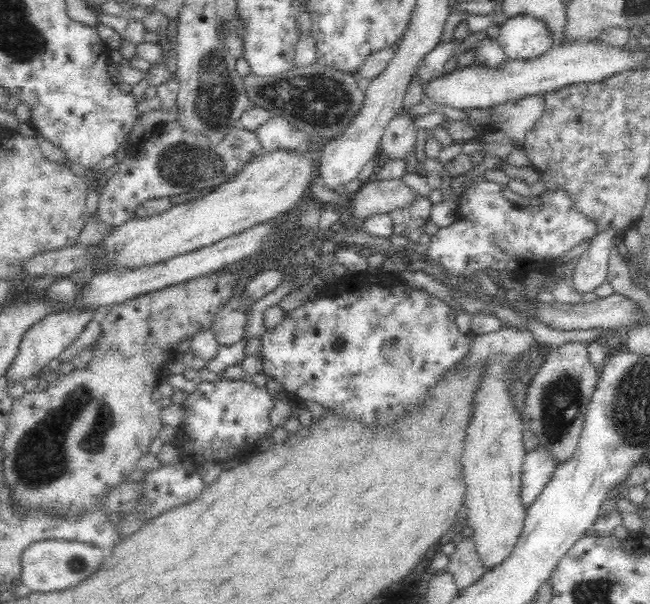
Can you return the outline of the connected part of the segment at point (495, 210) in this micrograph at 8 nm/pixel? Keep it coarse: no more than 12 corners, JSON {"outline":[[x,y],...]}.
{"outline":[[487,175],[427,260],[453,276],[550,271],[594,238],[560,189],[512,203]]}

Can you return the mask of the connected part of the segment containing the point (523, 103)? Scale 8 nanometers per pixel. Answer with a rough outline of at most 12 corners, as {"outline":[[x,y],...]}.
{"outline":[[544,95],[492,106],[496,130],[523,149],[526,134],[545,111]]}

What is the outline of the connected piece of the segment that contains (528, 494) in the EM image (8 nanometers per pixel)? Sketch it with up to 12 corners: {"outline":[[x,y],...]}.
{"outline":[[540,444],[525,454],[521,485],[526,510],[559,463]]}

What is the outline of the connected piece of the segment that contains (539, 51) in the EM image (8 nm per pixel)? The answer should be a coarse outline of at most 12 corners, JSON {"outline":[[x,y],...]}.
{"outline":[[532,15],[508,17],[496,39],[506,57],[529,60],[553,48]]}

